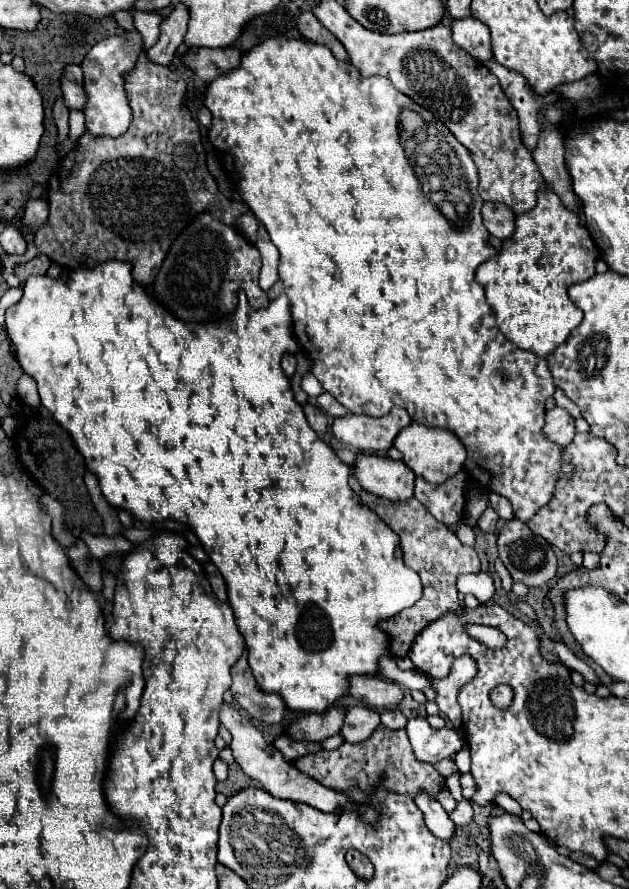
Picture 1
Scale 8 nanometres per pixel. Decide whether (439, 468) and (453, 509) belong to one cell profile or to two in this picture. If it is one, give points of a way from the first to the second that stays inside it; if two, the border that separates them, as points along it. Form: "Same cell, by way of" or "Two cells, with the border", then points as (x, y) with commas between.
Two cells, with the border (417, 476), (423, 477), (429, 484), (441, 485), (448, 481), (450, 477), (463, 470)

